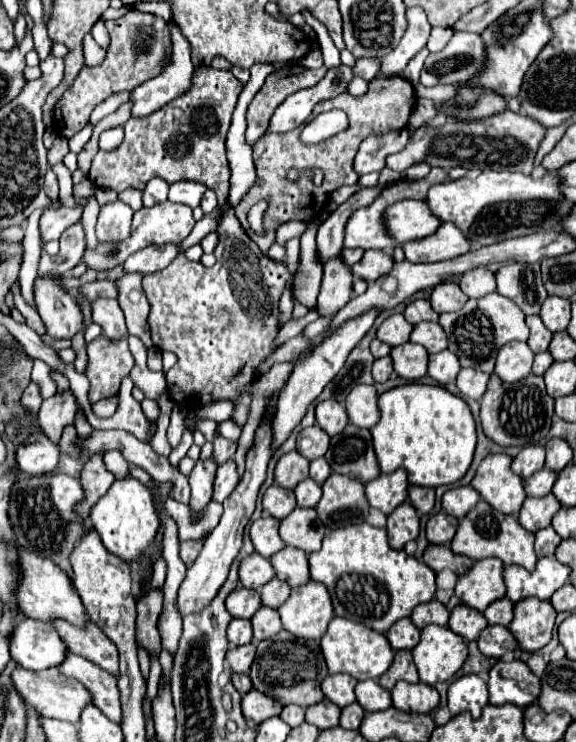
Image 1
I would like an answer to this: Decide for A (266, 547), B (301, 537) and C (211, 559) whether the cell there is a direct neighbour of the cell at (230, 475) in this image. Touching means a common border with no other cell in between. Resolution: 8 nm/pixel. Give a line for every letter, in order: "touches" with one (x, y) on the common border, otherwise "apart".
A: apart
B: apart
C: touches (230, 492)

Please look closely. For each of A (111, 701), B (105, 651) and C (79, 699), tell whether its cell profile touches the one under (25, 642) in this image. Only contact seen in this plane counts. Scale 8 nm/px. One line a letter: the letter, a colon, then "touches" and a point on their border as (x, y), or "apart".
A: touches (63, 660)
B: touches (58, 635)
C: touches (35, 670)

